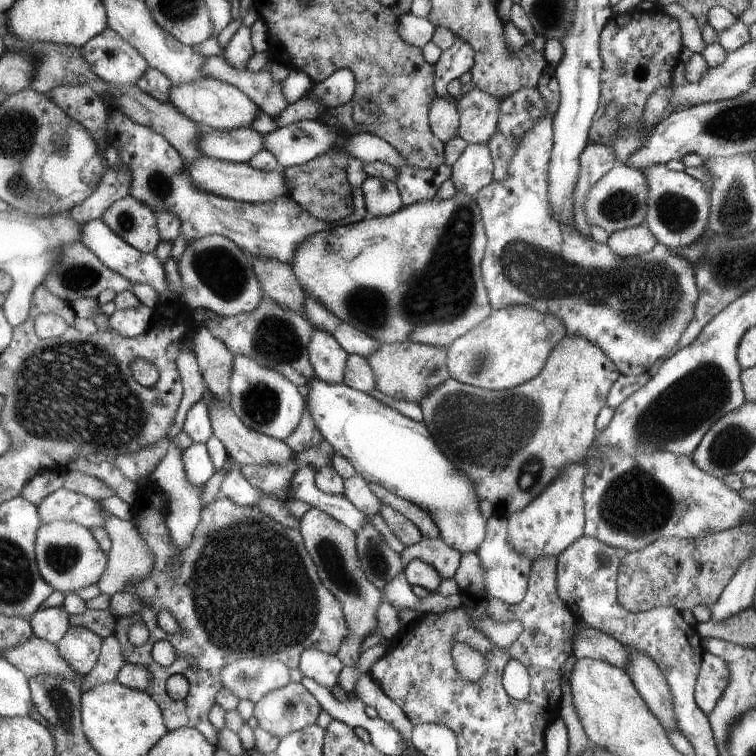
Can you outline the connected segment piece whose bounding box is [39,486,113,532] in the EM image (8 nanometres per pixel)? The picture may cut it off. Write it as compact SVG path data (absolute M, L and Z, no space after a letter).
M64 486L39 504L39 510L44 523L65 519L74 521L92 532L94 529L104 529L106 519L113 516L101 502Z

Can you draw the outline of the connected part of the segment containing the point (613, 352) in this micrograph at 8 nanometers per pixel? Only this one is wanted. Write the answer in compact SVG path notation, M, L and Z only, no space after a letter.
M556 65L545 66L541 82L535 88L545 98L547 116L527 130L519 140L509 162L508 178L501 181L493 179L475 195L488 234L485 256L481 260L481 273L489 301L494 311L512 305L524 305L557 315L571 335L598 343L617 363L617 369L622 375L648 373L656 360L668 358L678 351L678 340L693 321L697 300L700 298L694 264L686 257L674 254L662 243L657 243L648 253L633 258L620 257L606 243L598 243L592 237L580 234L575 222L567 225L553 217L553 207L549 203L549 162L553 158L553 118L561 104Z

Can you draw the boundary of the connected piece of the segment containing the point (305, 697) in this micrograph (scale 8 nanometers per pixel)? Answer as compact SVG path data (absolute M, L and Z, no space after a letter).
M290 682L278 690L271 690L254 705L253 716L258 719L259 726L279 739L294 731L302 730L308 725L313 725L318 714L323 710L317 698L314 698L302 683L295 682Z

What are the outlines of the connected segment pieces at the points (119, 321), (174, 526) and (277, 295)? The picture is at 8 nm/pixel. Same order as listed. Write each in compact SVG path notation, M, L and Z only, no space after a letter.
M142 303L136 308L116 309L107 320L108 328L125 337L144 334L151 327L154 311Z
M175 438L171 441L168 447L166 456L157 464L157 467L148 476L162 492L168 493L169 512L167 515L167 527L169 537L173 547L183 551L193 539L194 531L196 530L198 521L200 520L201 509L203 508L200 501L201 491L204 487L194 486L187 478L184 468L183 452L176 444Z
M255 257L253 269L260 280L264 296L274 299L288 311L296 311L306 317L305 292L288 263Z

